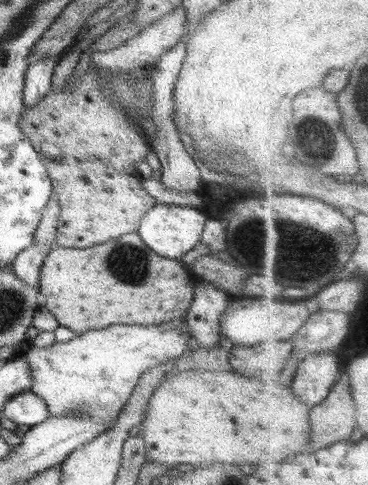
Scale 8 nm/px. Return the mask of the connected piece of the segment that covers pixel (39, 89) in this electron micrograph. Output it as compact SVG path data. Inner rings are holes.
M53 54L49 58L30 61L25 72L23 103L28 108L41 102L51 92L52 74L62 54Z

